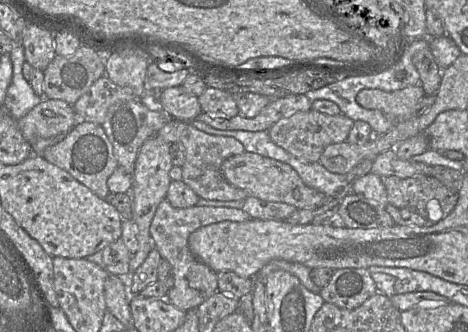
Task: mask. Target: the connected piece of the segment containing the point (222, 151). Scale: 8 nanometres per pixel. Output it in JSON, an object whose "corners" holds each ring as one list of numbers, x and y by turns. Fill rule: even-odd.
{"corners":[[191,123,181,134,179,140,185,147,185,162,182,166,183,180,200,198,207,200,232,201,244,200,247,193,228,183,222,173,221,165,232,155,245,152,241,142,233,137,207,134,195,128]]}

